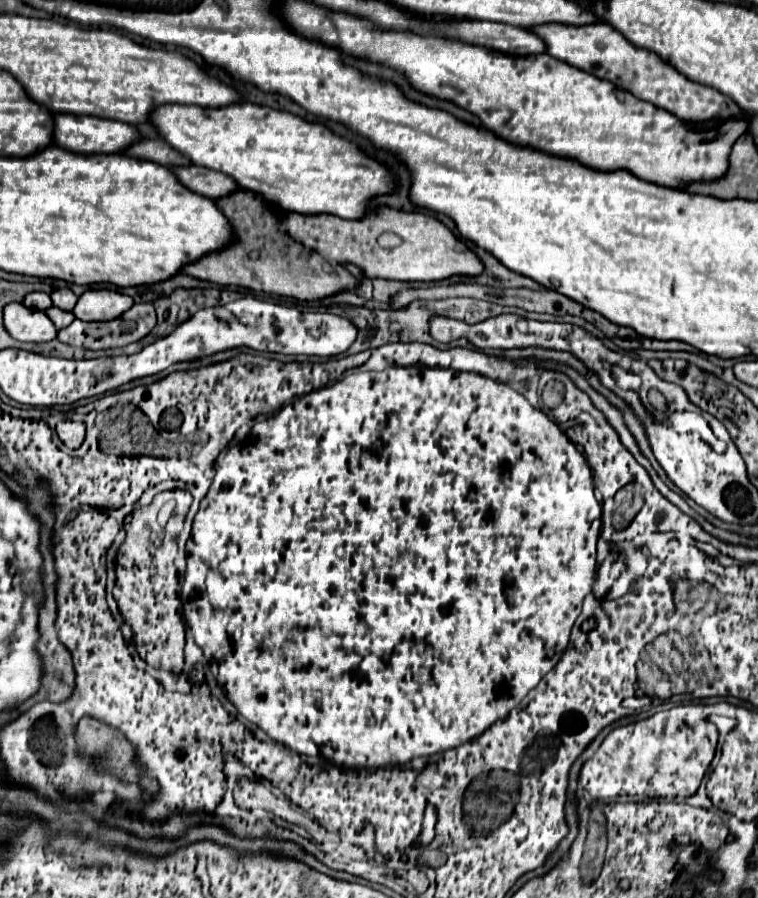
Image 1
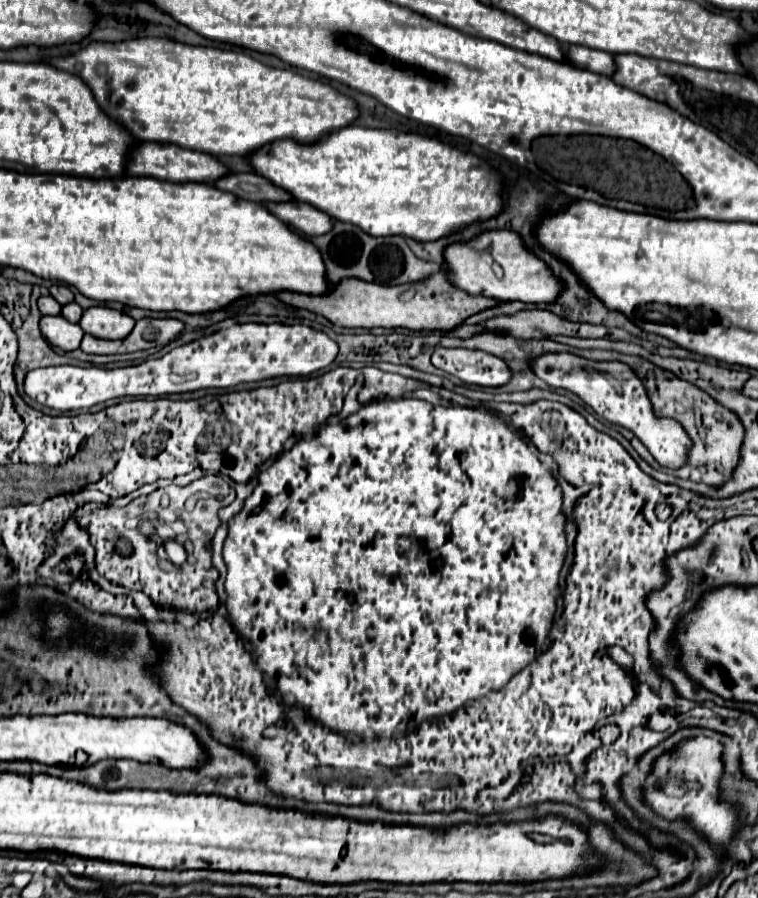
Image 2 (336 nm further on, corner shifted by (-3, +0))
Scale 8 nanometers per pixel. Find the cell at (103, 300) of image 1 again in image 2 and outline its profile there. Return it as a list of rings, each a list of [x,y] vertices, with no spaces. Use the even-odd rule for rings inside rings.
[[[90,307],[80,319],[84,333],[98,339],[124,339],[134,329],[134,319],[108,307]]]

